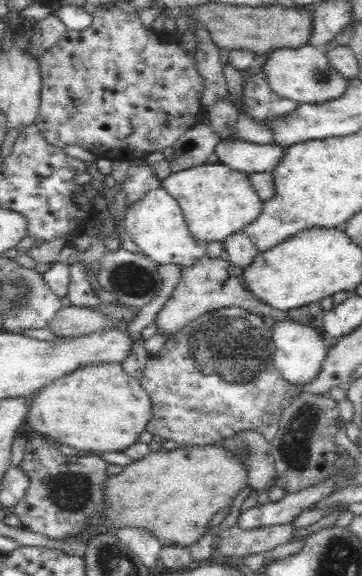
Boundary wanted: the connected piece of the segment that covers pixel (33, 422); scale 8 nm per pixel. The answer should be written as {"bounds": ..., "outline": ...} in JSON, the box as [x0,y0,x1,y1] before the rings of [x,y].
{"bounds":[25,363,152,453],"outline":[[[100,363],[90,367],[80,367],[72,375],[54,379],[46,385],[30,403],[25,415],[25,425],[32,431],[57,443],[70,445],[80,451],[98,453],[101,451],[120,451],[138,442],[139,433],[146,430],[146,424],[152,417],[152,402],[136,378],[130,377],[118,363]]]}

